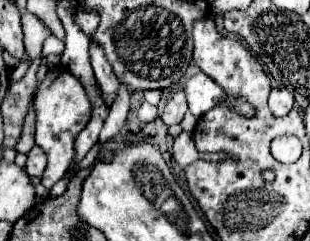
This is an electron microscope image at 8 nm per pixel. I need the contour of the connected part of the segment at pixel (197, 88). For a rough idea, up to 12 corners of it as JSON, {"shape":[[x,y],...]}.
{"shape":[[203,72],[185,84],[189,112],[205,114],[225,94]]}

